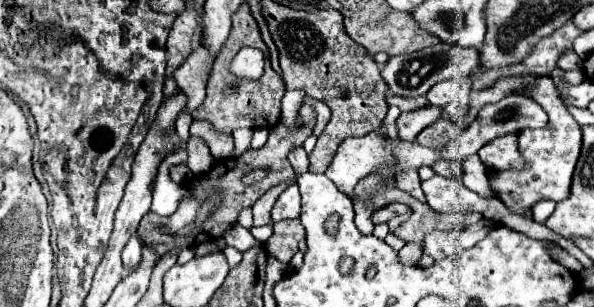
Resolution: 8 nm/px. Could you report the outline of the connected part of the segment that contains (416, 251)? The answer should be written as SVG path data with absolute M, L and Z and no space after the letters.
M407 243L407 245L399 251L401 261L411 263L411 265L415 265L421 255L423 255L423 243L417 243L417 245L415 245L415 243Z

